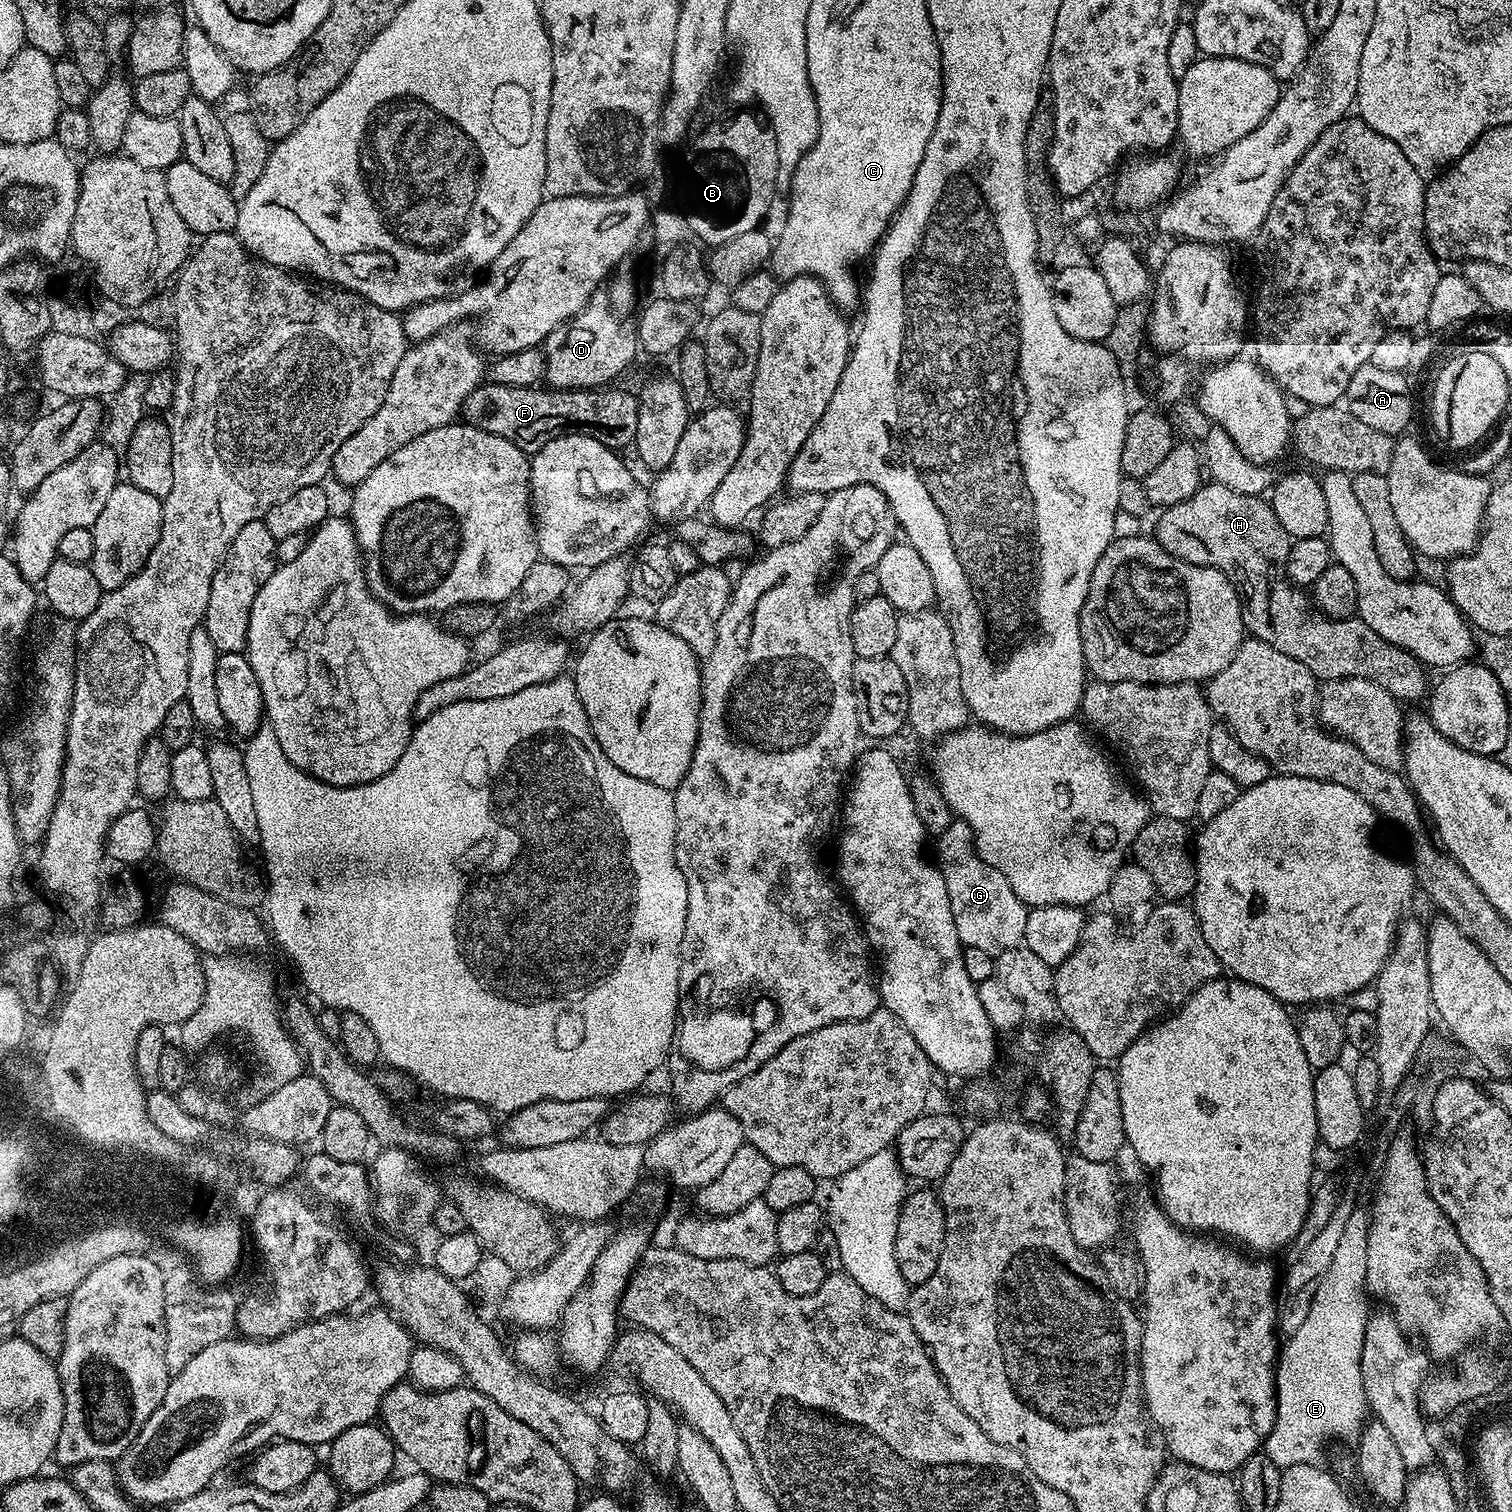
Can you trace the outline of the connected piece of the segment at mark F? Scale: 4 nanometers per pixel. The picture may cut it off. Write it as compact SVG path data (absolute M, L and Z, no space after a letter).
M485 382L466 398L462 420L478 430L486 430L486 434L498 434L498 438L514 442L514 446L529 454L542 450L542 446L554 438L574 434L583 434L586 438L594 438L594 442L602 442L602 446L621 450L636 439L638 399L633 393L631 396L628 392L608 391L612 390L515 388Z

